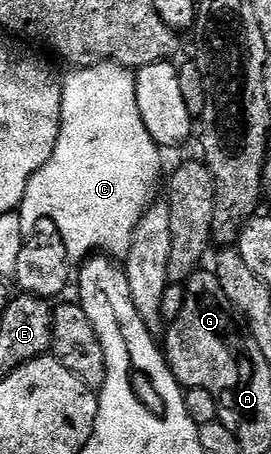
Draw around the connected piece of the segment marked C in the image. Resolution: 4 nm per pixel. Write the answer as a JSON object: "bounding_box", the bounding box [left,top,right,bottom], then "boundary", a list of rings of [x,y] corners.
{"bounding_box":[20,61,163,261],"boundary":[[[107,61],[70,74],[74,75],[68,76],[62,83],[60,137],[50,160],[28,181],[26,196],[20,208],[22,222],[30,225],[37,219],[51,219],[58,230],[57,238],[71,260],[82,261],[95,253],[107,257],[125,257],[139,221],[151,206],[154,182],[162,171],[163,152],[154,143],[141,119],[133,70]]]}

